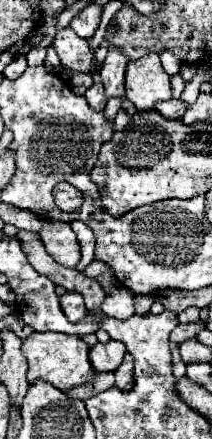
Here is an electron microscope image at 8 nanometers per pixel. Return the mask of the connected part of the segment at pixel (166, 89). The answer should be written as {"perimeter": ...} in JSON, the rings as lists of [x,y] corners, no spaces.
{"perimeter":[[[145,54],[129,62],[125,70],[125,96],[141,112],[151,110],[159,100],[171,98],[169,74],[165,74],[159,56]]]}

